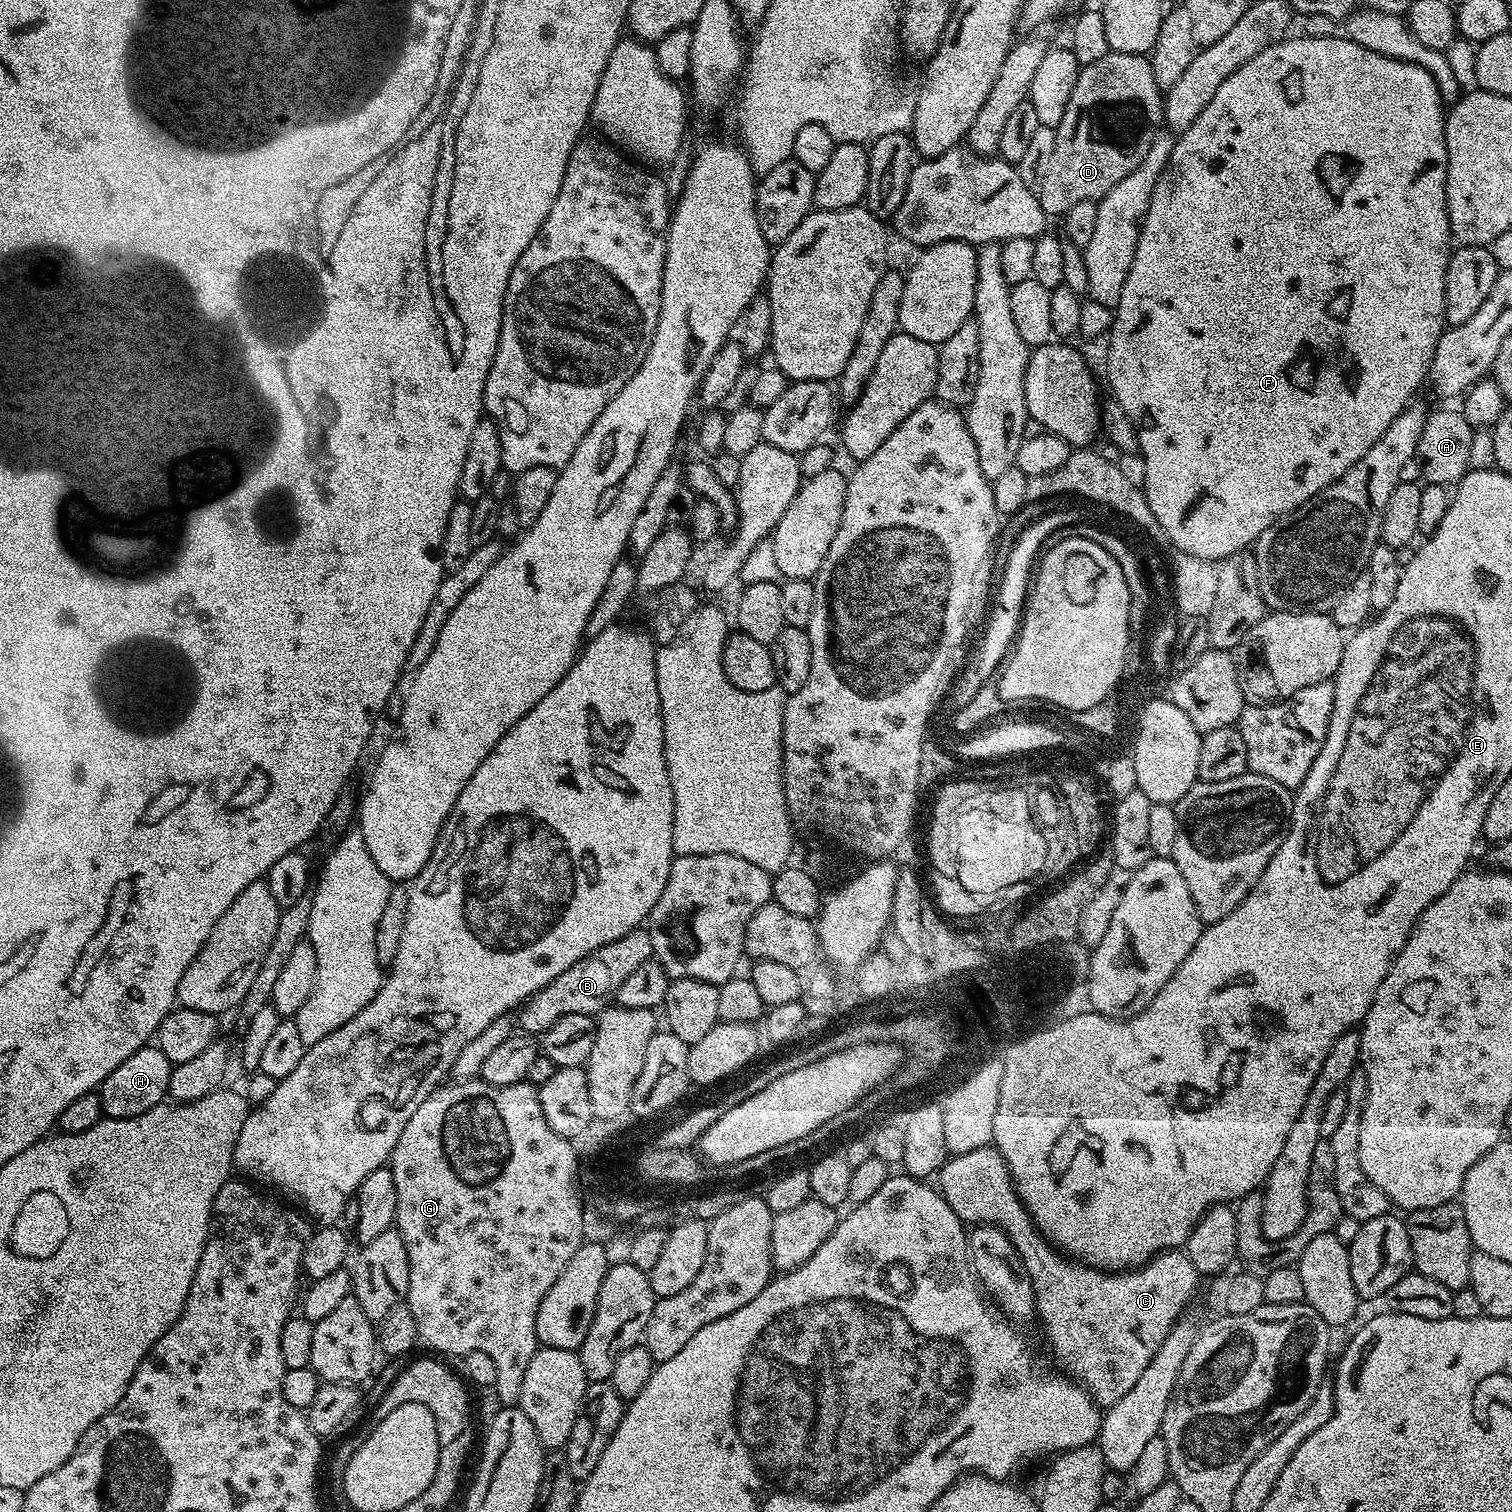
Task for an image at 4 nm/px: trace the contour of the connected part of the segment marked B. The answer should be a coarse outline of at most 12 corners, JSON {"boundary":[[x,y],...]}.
{"boundary":[[643,927],[594,950],[519,1007],[543,1034],[562,1014],[596,1016],[653,959]]}

